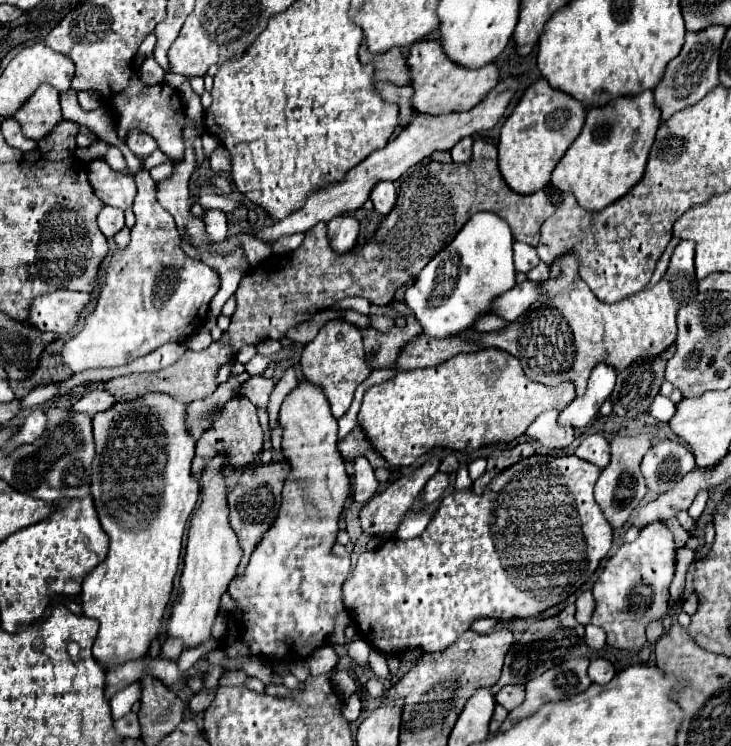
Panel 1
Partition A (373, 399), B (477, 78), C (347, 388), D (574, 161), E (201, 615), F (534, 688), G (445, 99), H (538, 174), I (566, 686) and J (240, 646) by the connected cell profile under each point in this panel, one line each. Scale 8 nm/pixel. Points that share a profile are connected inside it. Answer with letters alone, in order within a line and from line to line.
A
B G
C
D
E
F I
H
J

